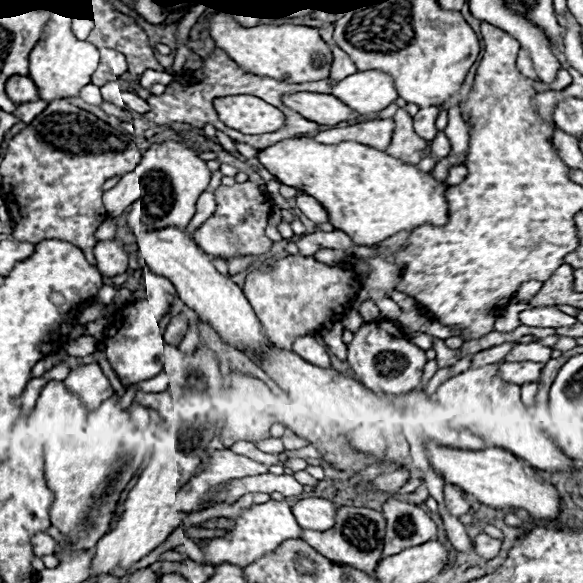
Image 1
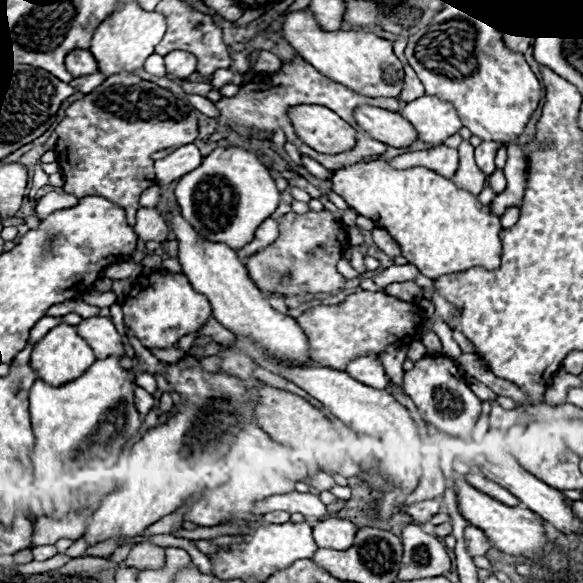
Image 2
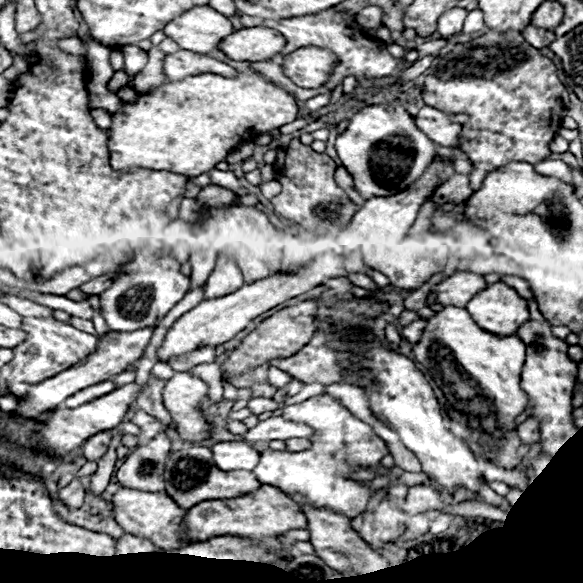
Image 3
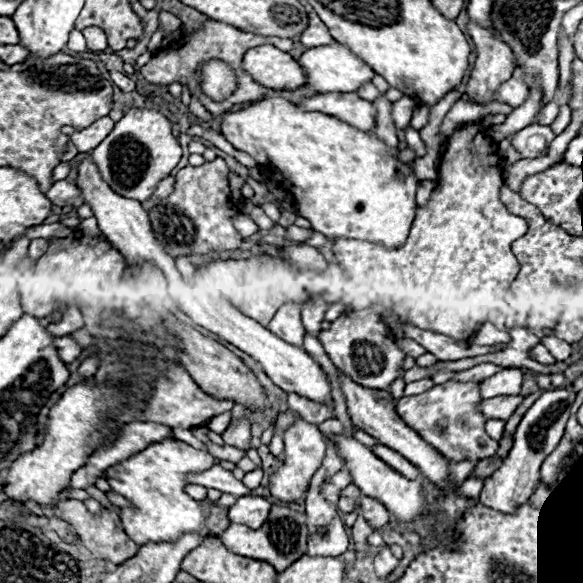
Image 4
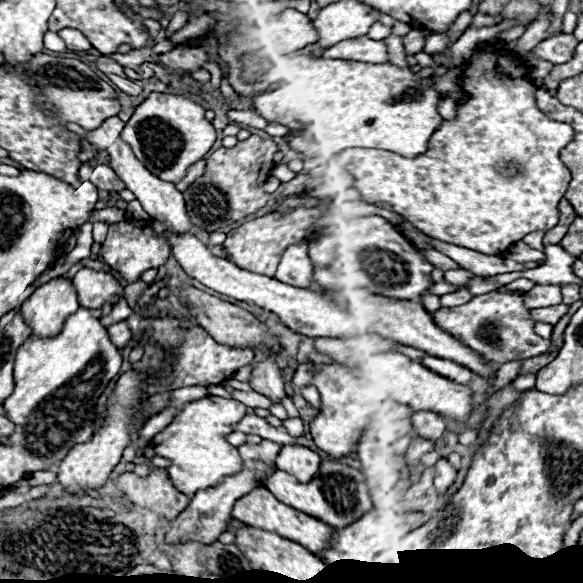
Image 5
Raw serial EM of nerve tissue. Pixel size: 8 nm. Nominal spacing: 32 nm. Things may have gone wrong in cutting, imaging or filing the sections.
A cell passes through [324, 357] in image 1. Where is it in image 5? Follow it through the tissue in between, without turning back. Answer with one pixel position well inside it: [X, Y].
[295, 269]

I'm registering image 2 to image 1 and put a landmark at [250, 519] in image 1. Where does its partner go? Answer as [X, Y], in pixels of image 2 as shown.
[267, 539]

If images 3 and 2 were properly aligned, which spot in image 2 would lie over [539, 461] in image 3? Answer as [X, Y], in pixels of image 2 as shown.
[25, 510]

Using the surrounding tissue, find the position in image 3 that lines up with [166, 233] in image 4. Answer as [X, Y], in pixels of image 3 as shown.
[339, 222]

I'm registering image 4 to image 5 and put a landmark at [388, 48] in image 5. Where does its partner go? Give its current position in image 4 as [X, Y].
[379, 114]

